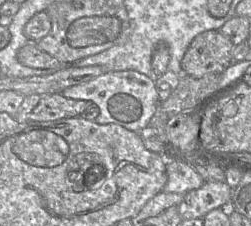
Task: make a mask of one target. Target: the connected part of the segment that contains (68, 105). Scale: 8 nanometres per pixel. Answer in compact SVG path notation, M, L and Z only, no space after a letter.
M61 93L41 94L38 105L29 115L31 121L53 121L77 117L92 103L64 97Z

